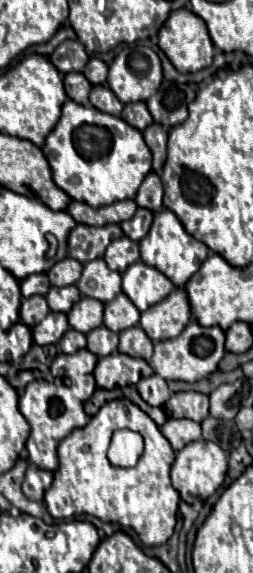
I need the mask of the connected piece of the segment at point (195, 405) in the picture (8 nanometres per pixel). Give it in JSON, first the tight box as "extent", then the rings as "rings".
{"extent":[163,392,209,422],"rings":[[[177,392],[163,404],[163,410],[169,418],[203,422],[209,416],[209,398],[201,392]]]}

